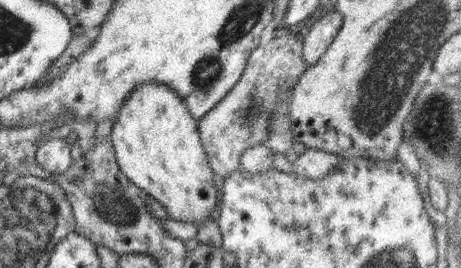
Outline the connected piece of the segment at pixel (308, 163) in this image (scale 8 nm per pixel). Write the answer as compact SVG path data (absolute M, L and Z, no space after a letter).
M307 149L291 163L293 172L300 177L321 179L339 165L341 157L317 149Z

